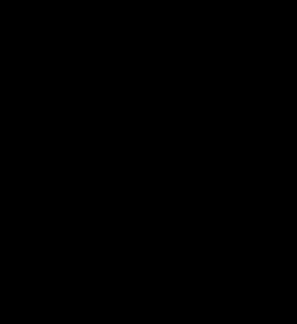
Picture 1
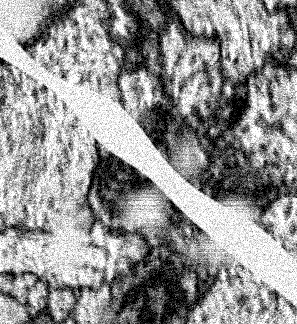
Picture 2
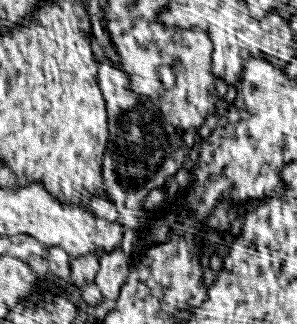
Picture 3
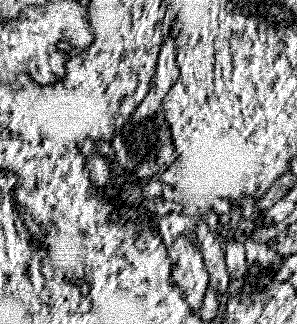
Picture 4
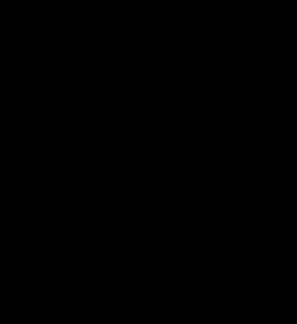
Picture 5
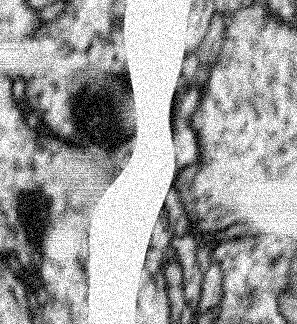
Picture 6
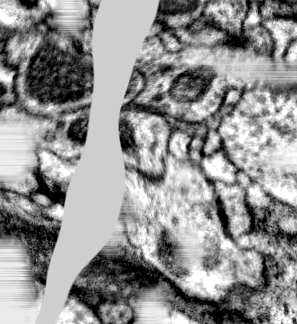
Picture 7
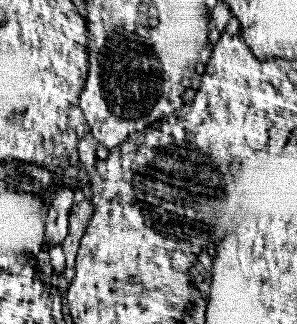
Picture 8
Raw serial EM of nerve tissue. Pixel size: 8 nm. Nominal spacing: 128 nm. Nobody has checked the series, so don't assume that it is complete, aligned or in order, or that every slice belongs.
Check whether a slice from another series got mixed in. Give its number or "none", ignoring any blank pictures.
7

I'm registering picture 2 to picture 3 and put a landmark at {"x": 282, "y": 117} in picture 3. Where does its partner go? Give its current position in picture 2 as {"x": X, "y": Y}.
{"x": 295, "y": 105}

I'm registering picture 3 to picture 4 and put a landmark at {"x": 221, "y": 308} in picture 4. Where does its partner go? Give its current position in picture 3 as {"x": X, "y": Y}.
{"x": 84, "y": 298}

